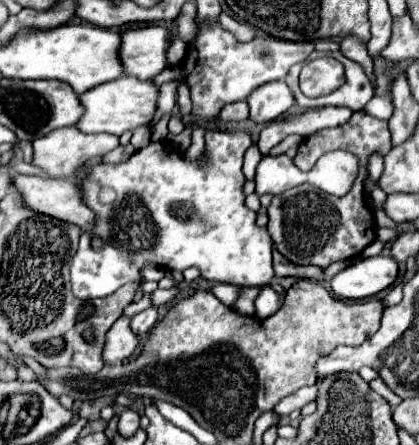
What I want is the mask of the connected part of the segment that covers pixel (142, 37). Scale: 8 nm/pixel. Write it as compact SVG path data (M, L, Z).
M163 26L127 30L121 36L121 62L125 64L125 74L137 76L139 80L155 78L169 66L169 38L169 30Z

